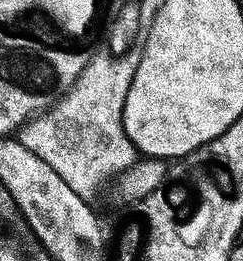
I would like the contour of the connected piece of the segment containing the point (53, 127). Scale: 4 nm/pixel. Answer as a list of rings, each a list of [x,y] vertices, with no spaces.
[[[102,52],[99,58],[91,57],[74,87],[51,110],[23,126],[20,131],[24,147],[40,156],[77,196],[94,200],[110,181],[113,183],[120,179],[140,161],[138,150],[132,144],[132,140],[128,140],[124,128],[124,104],[128,104],[128,92],[132,92],[132,80],[136,80],[141,59],[141,53],[133,52],[122,58],[111,57],[106,52]]]

